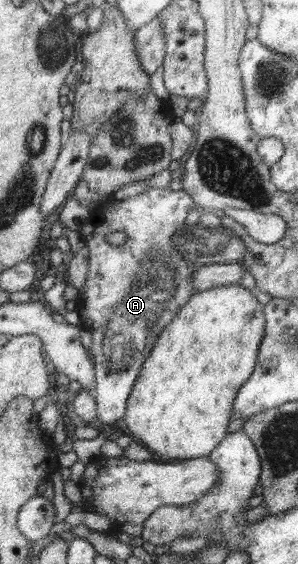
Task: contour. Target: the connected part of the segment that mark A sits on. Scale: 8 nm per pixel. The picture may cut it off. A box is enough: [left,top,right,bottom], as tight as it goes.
[75,188,197,424]

